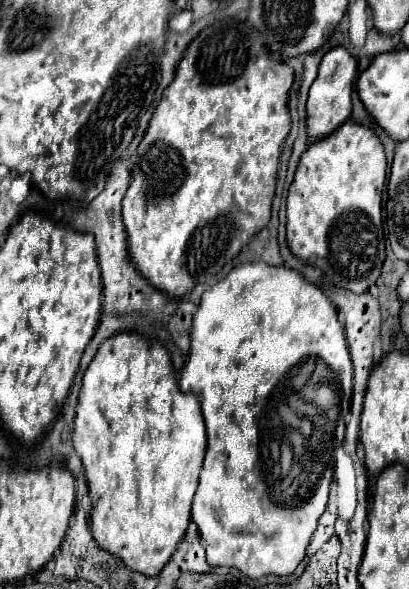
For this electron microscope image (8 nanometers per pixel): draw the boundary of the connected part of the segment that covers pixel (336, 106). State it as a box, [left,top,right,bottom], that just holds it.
[307,47,357,141]

